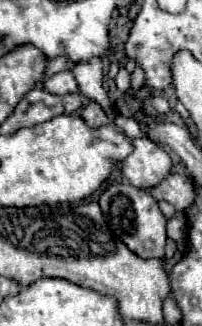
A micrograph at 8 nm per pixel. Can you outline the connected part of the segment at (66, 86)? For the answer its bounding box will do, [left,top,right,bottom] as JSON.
[43,71,79,95]

